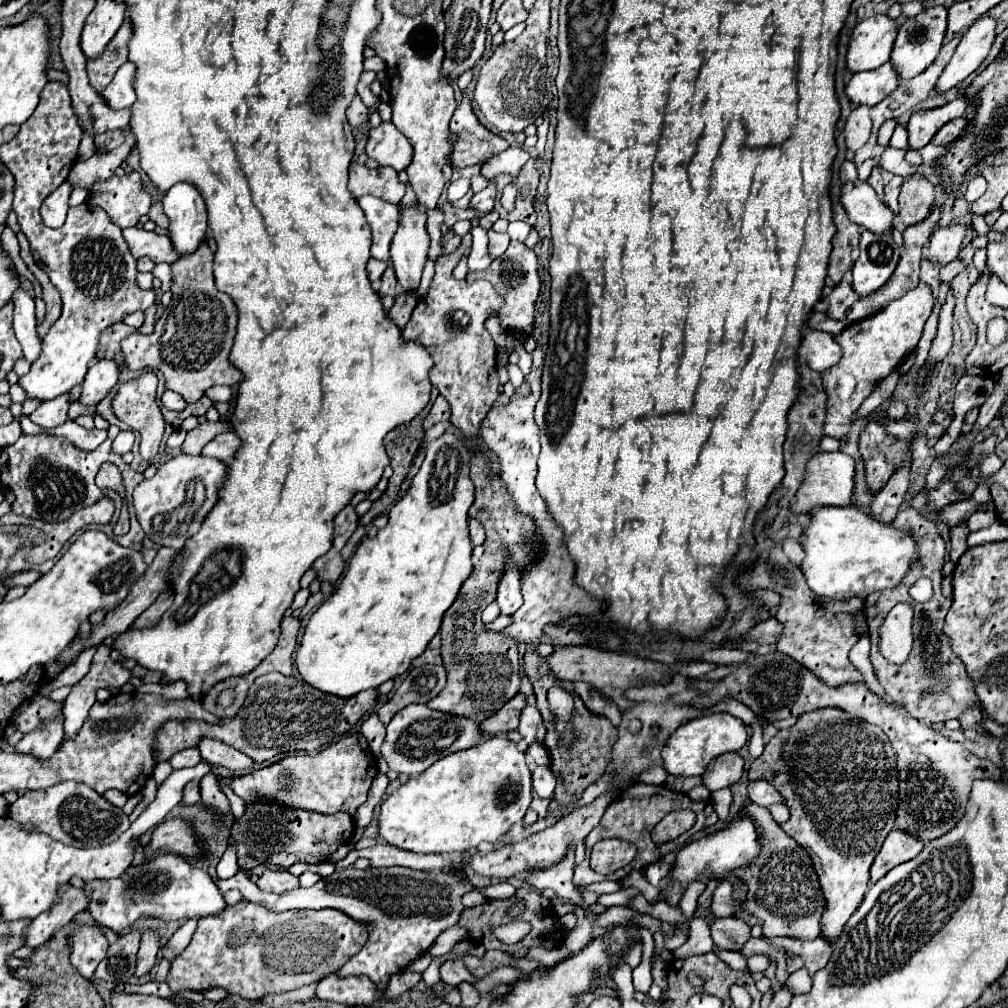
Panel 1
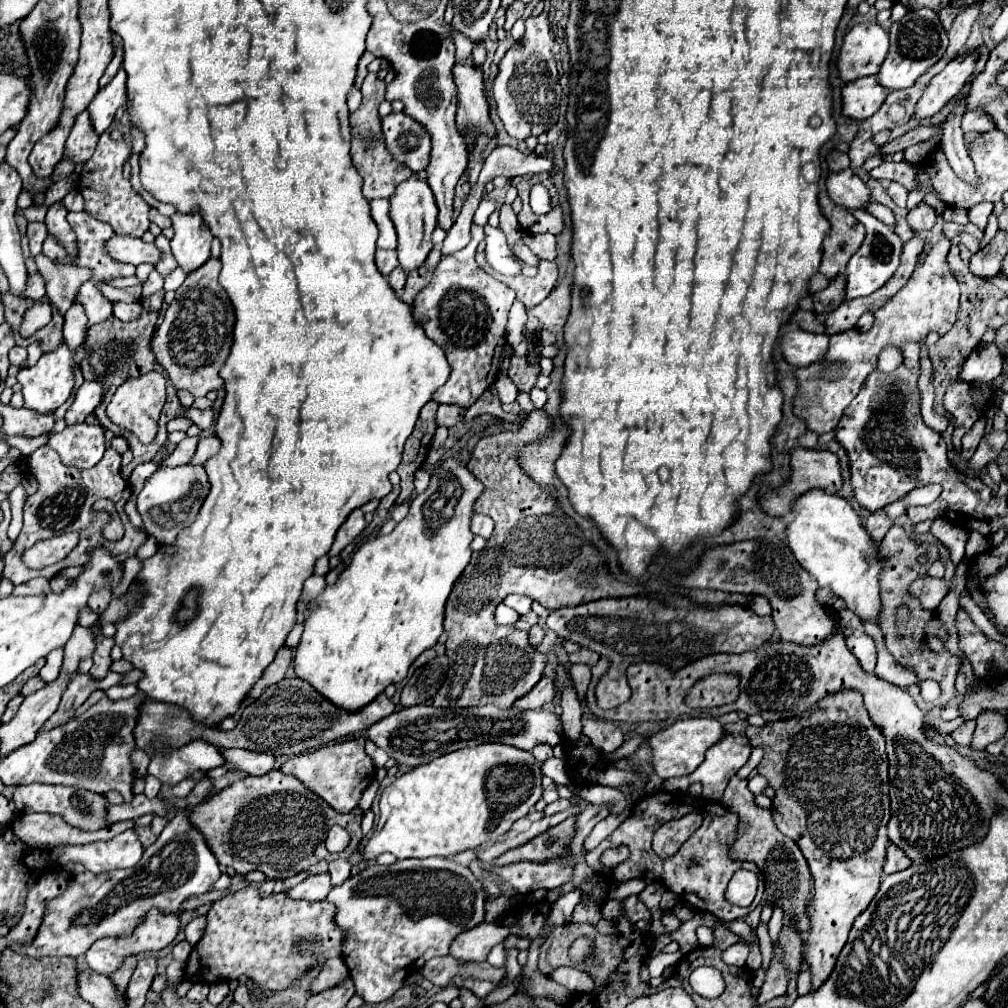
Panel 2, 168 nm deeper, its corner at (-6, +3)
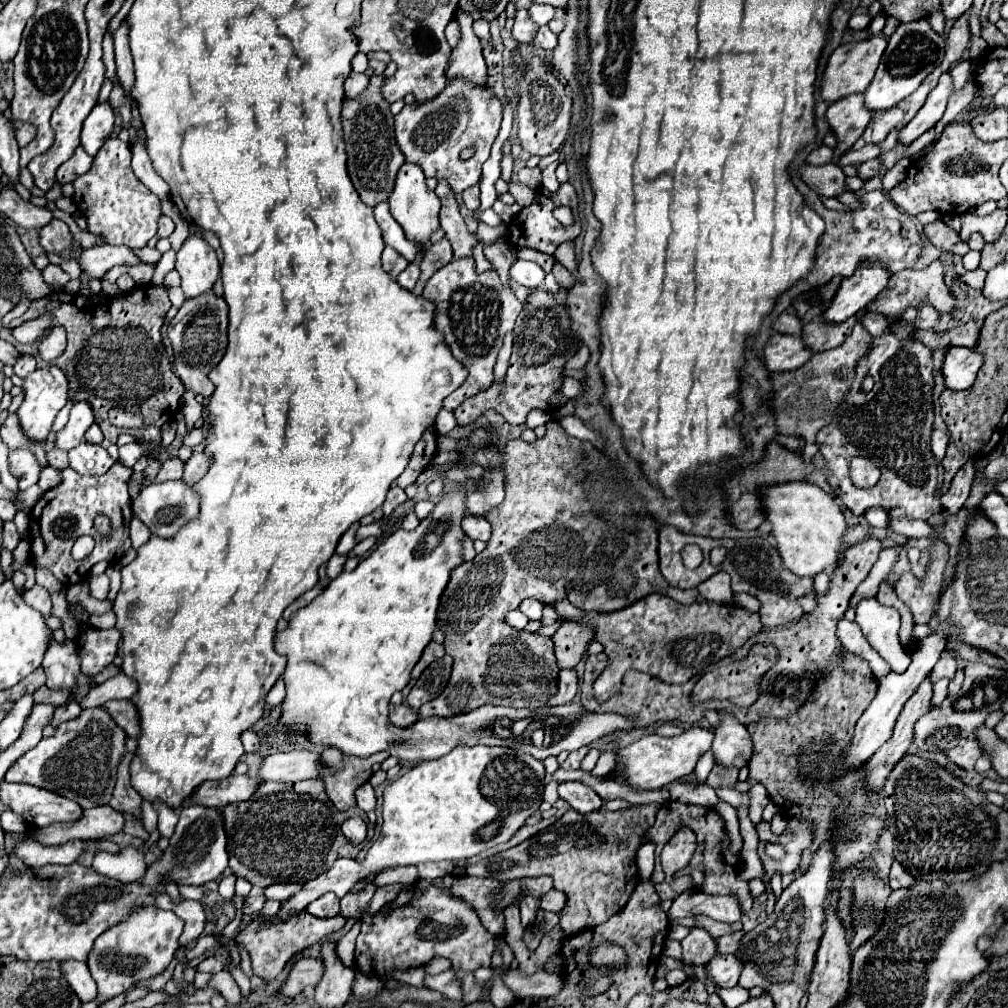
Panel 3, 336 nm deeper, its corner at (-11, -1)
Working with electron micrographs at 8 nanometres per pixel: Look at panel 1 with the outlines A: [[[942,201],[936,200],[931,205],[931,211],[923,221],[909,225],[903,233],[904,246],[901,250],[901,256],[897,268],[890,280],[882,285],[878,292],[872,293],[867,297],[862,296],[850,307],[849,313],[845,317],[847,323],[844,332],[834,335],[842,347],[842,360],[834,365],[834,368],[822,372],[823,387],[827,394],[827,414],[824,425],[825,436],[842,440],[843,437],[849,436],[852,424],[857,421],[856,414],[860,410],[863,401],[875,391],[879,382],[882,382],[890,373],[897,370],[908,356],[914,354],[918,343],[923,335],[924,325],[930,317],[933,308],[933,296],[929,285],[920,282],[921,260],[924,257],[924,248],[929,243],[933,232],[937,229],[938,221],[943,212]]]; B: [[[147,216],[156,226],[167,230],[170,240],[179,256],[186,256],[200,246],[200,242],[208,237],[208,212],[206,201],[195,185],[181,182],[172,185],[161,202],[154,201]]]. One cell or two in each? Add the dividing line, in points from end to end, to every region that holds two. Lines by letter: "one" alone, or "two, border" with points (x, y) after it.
A: two, border (919, 281), (912, 289), (876, 312), (847, 324)
B: two, border (161, 202), (163, 211), (169, 218), (167, 229)

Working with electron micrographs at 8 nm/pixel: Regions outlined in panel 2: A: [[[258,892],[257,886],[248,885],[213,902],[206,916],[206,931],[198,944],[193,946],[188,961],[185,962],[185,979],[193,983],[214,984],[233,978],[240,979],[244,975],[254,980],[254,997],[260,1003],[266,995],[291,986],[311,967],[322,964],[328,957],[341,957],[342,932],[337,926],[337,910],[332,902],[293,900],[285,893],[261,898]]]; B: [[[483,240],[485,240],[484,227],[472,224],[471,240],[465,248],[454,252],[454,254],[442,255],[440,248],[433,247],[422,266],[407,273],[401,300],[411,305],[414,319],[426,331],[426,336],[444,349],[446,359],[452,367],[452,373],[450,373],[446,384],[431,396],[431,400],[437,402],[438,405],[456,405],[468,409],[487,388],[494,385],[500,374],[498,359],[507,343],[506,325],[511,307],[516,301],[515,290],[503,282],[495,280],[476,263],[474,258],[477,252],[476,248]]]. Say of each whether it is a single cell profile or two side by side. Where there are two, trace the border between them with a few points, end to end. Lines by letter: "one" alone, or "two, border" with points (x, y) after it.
A: one
B: two, border (442, 255), (435, 265), (427, 284), (413, 298), (411, 305)

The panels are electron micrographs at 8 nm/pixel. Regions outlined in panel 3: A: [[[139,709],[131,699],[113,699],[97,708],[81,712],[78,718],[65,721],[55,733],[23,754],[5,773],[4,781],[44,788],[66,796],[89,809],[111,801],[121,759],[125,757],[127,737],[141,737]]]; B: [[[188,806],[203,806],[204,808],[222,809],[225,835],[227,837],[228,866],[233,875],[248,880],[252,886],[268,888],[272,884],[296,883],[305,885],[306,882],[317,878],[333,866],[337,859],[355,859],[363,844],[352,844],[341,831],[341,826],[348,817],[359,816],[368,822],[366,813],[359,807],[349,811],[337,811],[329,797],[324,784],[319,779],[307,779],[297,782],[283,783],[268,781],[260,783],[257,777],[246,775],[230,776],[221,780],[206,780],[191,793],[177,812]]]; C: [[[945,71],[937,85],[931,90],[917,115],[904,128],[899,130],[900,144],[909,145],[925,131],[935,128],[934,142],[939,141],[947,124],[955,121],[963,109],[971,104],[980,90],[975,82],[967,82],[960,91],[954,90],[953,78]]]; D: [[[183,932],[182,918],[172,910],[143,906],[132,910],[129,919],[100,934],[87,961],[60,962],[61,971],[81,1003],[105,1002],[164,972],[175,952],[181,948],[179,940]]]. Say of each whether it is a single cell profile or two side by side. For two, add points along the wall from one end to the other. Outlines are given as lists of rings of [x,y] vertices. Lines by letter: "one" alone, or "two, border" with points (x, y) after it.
A: two, border (100, 704), (113, 720), (128, 736)
B: two, border (260, 783), (247, 799), (228, 803), (222, 809)
C: two, border (953, 89), (946, 102), (946, 107), (941, 117), (934, 124), (934, 127)
D: two, border (87, 961), (86, 966), (96, 983), (97, 999)

